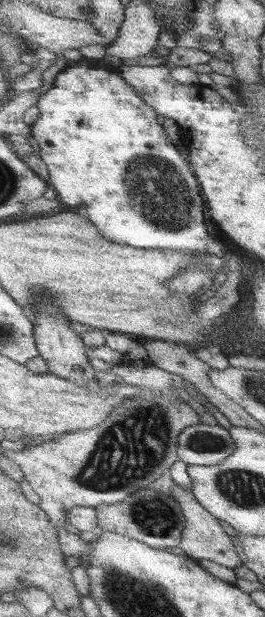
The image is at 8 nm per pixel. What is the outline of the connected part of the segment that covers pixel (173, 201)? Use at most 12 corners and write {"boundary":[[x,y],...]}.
{"boundary":[[70,63],[33,140],[107,238],[212,251],[158,110]]}

